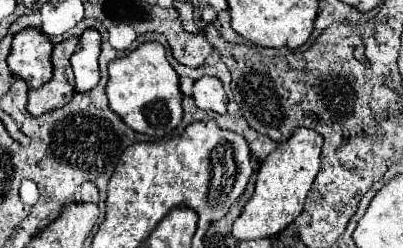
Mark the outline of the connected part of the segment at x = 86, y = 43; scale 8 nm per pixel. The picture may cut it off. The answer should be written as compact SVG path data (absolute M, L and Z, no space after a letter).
M86 29L80 35L80 43L70 59L74 77L76 77L76 91L92 91L98 81L98 55L100 55L100 33L96 29Z

